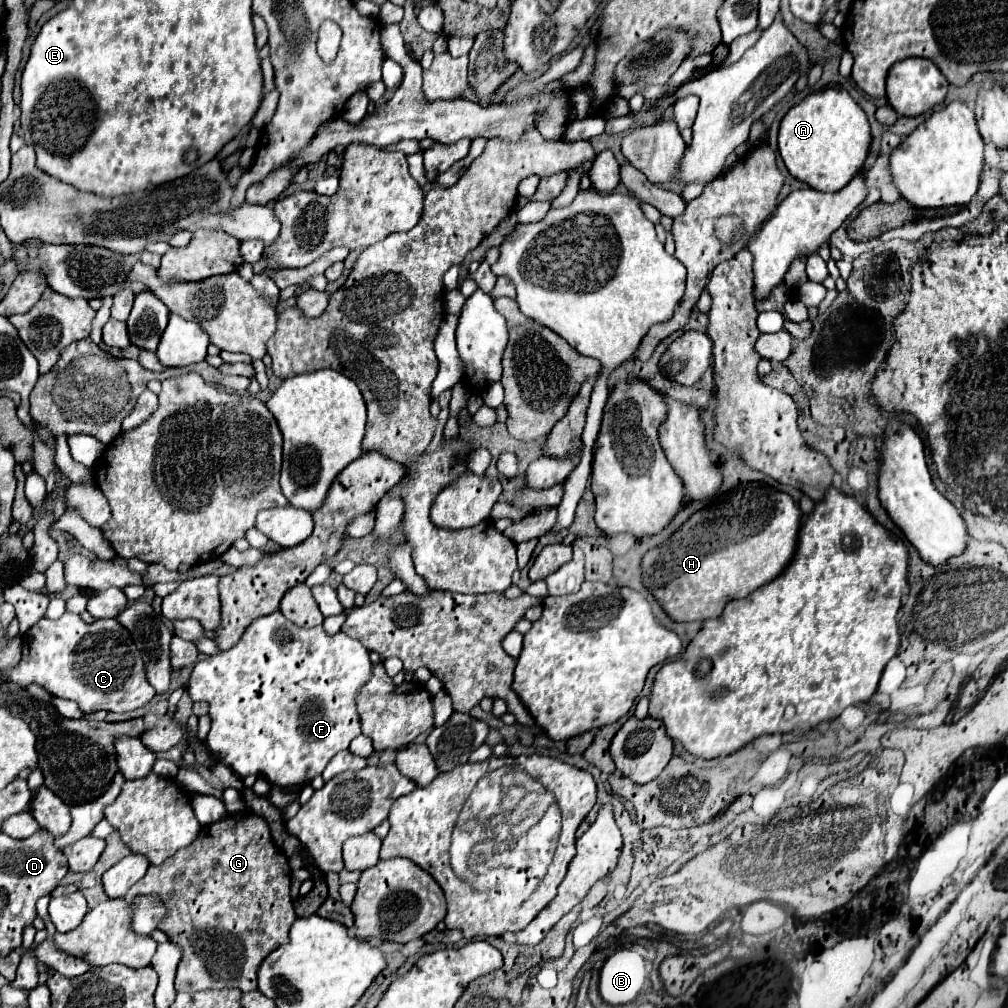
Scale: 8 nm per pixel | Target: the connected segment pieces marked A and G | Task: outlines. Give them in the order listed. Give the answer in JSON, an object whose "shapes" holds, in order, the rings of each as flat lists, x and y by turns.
{"shapes":[[[830,87,808,95,792,107,784,115,778,135,780,155,790,175,818,191,840,191,846,187,862,171,870,143,872,135,866,113,848,91]],[[236,813,236,815,228,815,224,817,222,821,218,823,212,823,212,825,206,825,202,827,200,835,196,837,196,841,184,849,178,849,168,861,164,861,162,865,150,865,148,871,146,871,146,877,142,877,128,893,124,899,132,901,136,895,158,895,162,897,162,901,166,903,166,919,160,923,160,929,168,933,170,941,172,943,178,943,184,951,184,957,178,965,178,973,176,973,176,991,204,991,204,989,240,989,242,993,248,993,248,991,254,991,258,989,258,969,264,961,264,957,268,957,268,953,272,953,272,949,278,949,280,945,288,943,288,931,292,927,292,923,296,921,296,915,294,915,294,907,292,907,292,901,290,901,290,881,292,881,292,869,288,865,288,857,272,843,272,837,270,837,270,829,266,825,266,821,258,815,252,815,252,813]]]}

